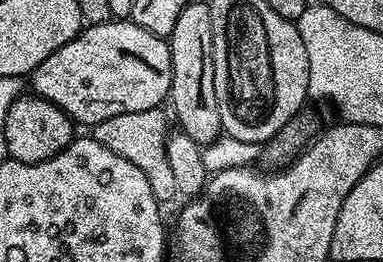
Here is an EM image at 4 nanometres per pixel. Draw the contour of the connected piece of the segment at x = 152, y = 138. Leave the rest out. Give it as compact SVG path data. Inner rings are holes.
M161 108L154 110L142 110L137 113L122 113L115 117L108 117L102 122L93 124L90 135L91 138L98 141L99 144L105 145L111 152L118 153L119 156L125 157L131 164L138 166L138 169L146 176L146 181L150 184L150 189L153 190L157 200L161 203L167 203L173 196L177 196L176 185L177 182L174 179L174 173L171 172L170 161L166 156L165 141L170 133L170 126L166 123L166 117L162 113Z

